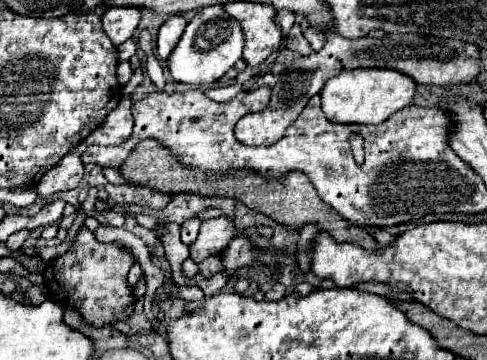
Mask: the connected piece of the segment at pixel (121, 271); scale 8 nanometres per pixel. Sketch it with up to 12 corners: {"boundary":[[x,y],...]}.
{"boundary":[[81,226],[47,262],[51,300],[93,328],[127,320],[133,254]]}

